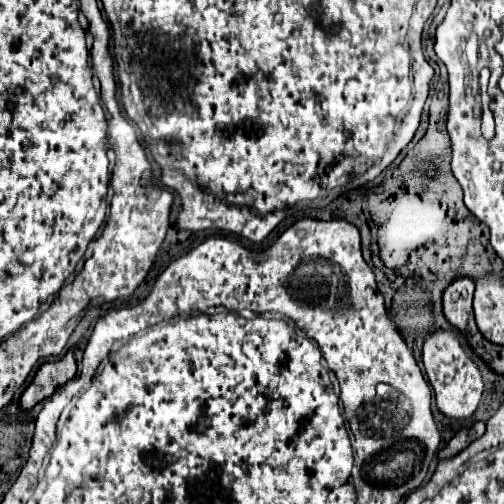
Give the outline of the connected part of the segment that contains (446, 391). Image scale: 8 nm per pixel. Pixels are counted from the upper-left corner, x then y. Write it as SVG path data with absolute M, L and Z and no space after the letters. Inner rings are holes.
M436 331L426 337L422 353L424 353L422 357L424 357L426 377L432 385L438 411L446 417L452 417L452 419L472 417L472 413L476 411L476 407L480 403L484 383L482 383L478 367L474 365L472 357L466 353L466 349L458 341L458 337L450 331Z

